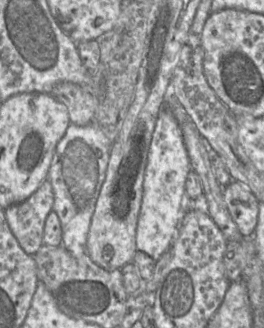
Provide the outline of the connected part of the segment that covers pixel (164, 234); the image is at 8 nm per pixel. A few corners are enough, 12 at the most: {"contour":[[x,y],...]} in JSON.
{"contour":[[163,107],[144,174],[136,249],[157,261],[185,215],[192,170]]}

